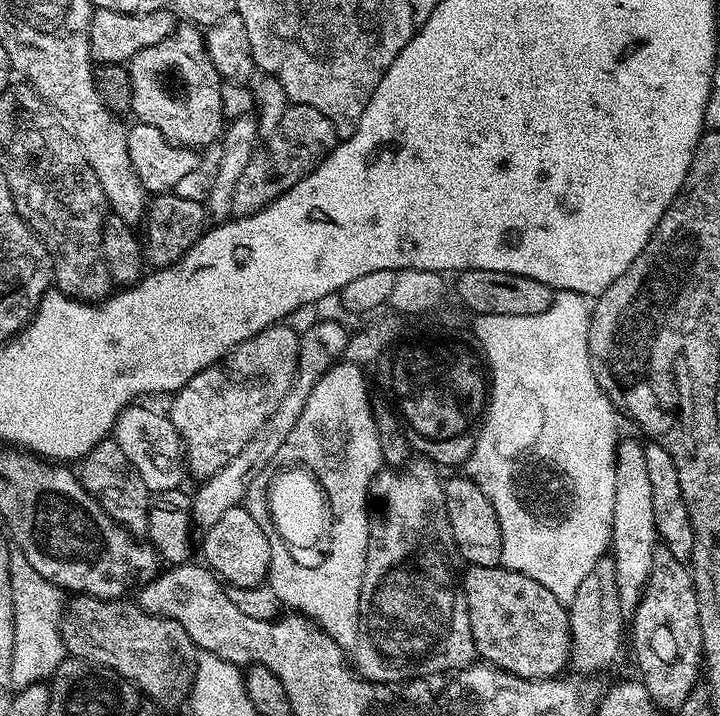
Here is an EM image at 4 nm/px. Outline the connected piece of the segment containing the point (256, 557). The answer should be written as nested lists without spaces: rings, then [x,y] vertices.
[[[239,506],[227,510],[226,514],[207,528],[204,536],[203,563],[216,573],[221,581],[231,587],[258,587],[268,579],[268,567],[272,551],[266,534],[262,534],[262,526],[254,522],[247,507]]]

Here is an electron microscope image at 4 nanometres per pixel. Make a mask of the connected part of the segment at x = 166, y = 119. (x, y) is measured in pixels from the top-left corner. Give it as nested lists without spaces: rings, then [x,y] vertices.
[[[180,22],[158,46],[138,50],[126,64],[132,83],[131,115],[136,115],[139,123],[157,128],[180,148],[207,149],[217,143],[226,127],[222,78],[210,62],[204,38],[205,33],[197,25]]]

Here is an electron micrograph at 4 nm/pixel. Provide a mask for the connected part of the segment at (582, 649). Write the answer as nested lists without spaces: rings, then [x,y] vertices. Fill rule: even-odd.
[[[611,558],[599,560],[582,578],[582,586],[567,605],[570,634],[572,635],[571,667],[580,672],[600,672],[620,652],[620,635],[626,632],[626,616],[618,602],[618,578]]]

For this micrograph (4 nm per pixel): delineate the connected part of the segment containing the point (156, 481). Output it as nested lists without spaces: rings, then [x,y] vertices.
[[[139,404],[128,405],[116,419],[112,434],[122,447],[122,452],[131,462],[132,468],[142,478],[143,484],[153,493],[180,488],[186,477],[183,440],[177,432],[171,417]]]

